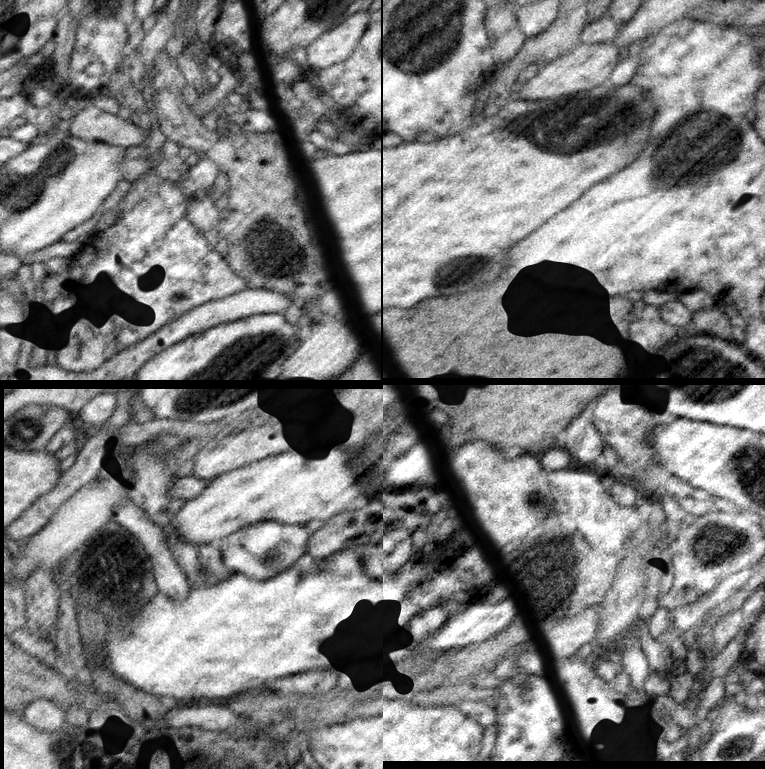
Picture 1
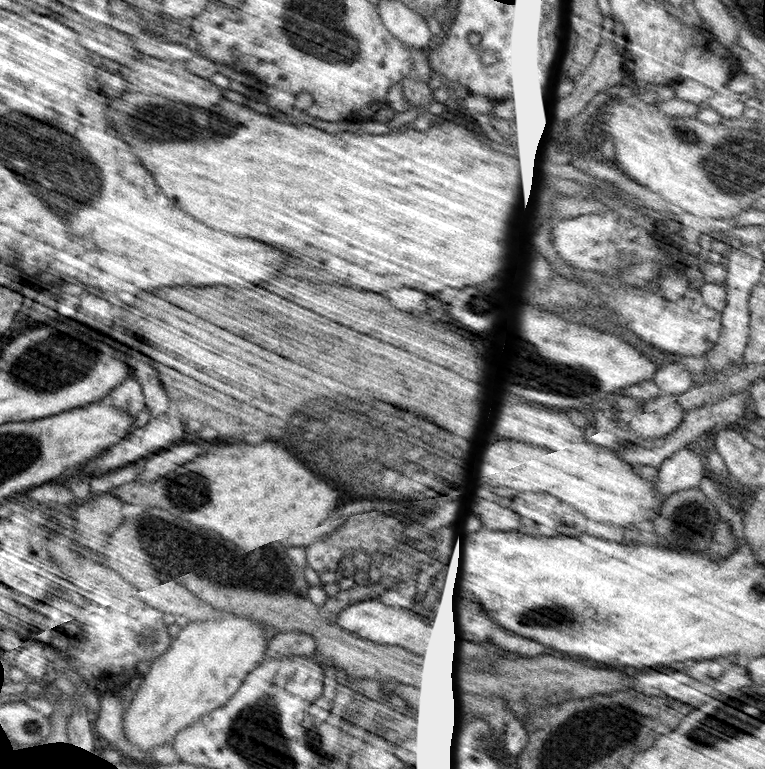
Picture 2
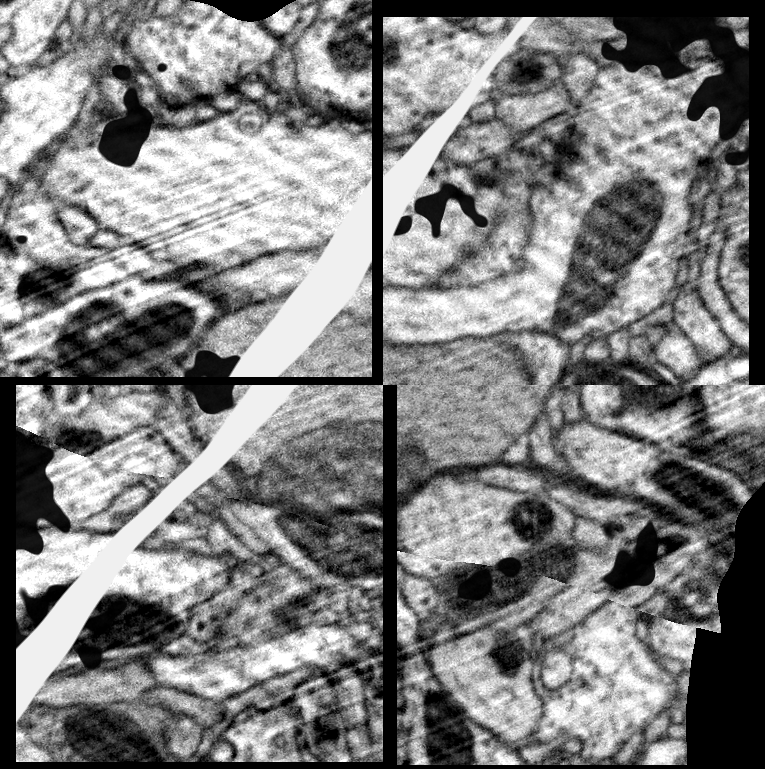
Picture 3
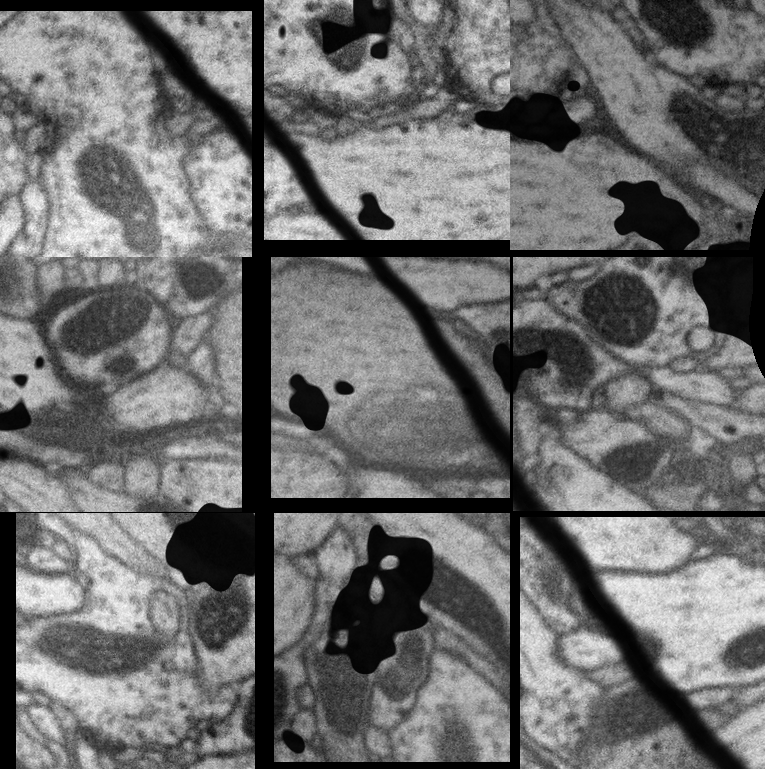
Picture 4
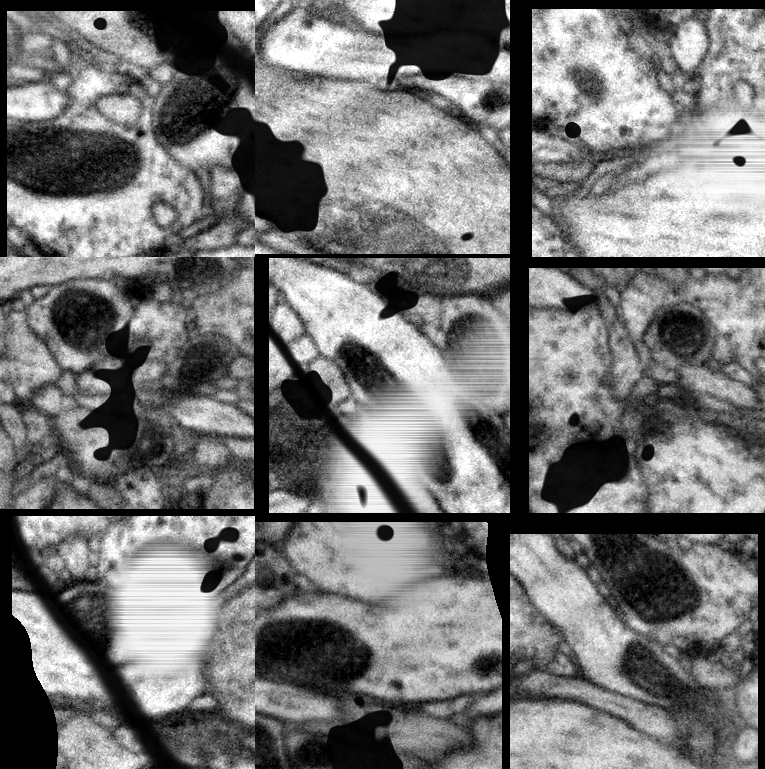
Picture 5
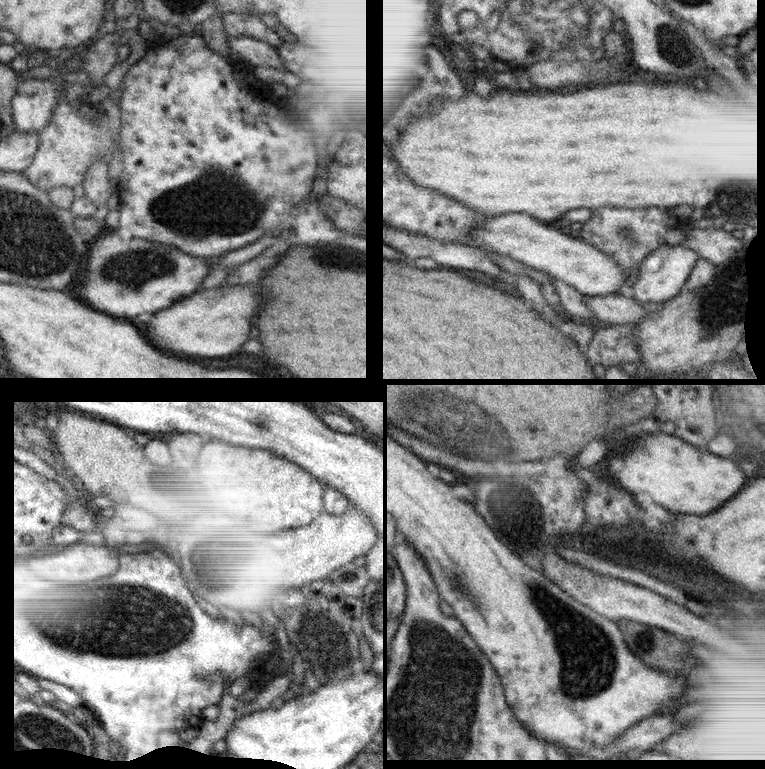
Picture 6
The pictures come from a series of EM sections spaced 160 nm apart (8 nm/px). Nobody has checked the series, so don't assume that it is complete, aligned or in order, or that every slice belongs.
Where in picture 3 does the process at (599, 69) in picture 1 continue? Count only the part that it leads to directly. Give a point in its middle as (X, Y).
(479, 142)

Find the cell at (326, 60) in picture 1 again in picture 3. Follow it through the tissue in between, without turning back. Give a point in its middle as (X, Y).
(280, 20)

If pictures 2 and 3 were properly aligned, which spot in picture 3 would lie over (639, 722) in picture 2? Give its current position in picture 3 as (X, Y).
(75, 730)

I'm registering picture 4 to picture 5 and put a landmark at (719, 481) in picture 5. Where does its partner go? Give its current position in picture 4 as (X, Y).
(245, 187)

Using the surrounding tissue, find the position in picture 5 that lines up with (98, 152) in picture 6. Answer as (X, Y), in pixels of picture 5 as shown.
(596, 506)

